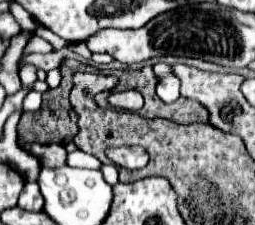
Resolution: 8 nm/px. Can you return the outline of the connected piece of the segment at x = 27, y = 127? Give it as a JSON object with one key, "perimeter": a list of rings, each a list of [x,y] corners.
{"perimeter":[[[65,61],[61,67],[61,85],[57,89],[49,89],[43,93],[43,105],[41,111],[35,113],[23,113],[21,121],[19,121],[19,135],[27,141],[27,143],[59,143],[65,145],[69,141],[73,141],[73,137],[77,135],[77,113],[69,107],[69,91],[71,91],[71,79],[75,71],[89,71],[89,73],[99,73],[95,67],[89,65],[81,65],[81,63],[73,63],[73,61]]]}

